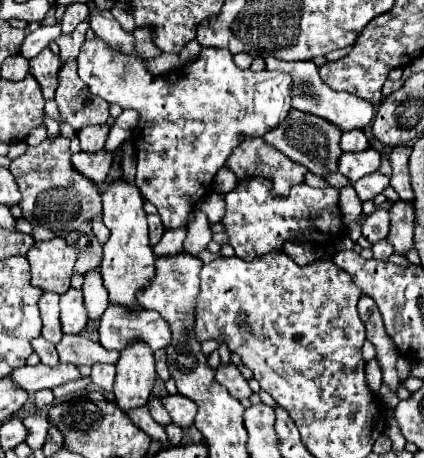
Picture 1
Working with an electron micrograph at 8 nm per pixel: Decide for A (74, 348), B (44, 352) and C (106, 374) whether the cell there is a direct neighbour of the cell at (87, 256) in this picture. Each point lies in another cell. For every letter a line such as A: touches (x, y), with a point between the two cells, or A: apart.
A: apart
B: apart
C: apart

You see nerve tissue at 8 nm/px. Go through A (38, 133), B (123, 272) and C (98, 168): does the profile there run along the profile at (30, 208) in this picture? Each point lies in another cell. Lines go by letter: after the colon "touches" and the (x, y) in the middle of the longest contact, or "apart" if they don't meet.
A: touches (39, 144)
B: touches (102, 205)
C: touches (81, 172)

